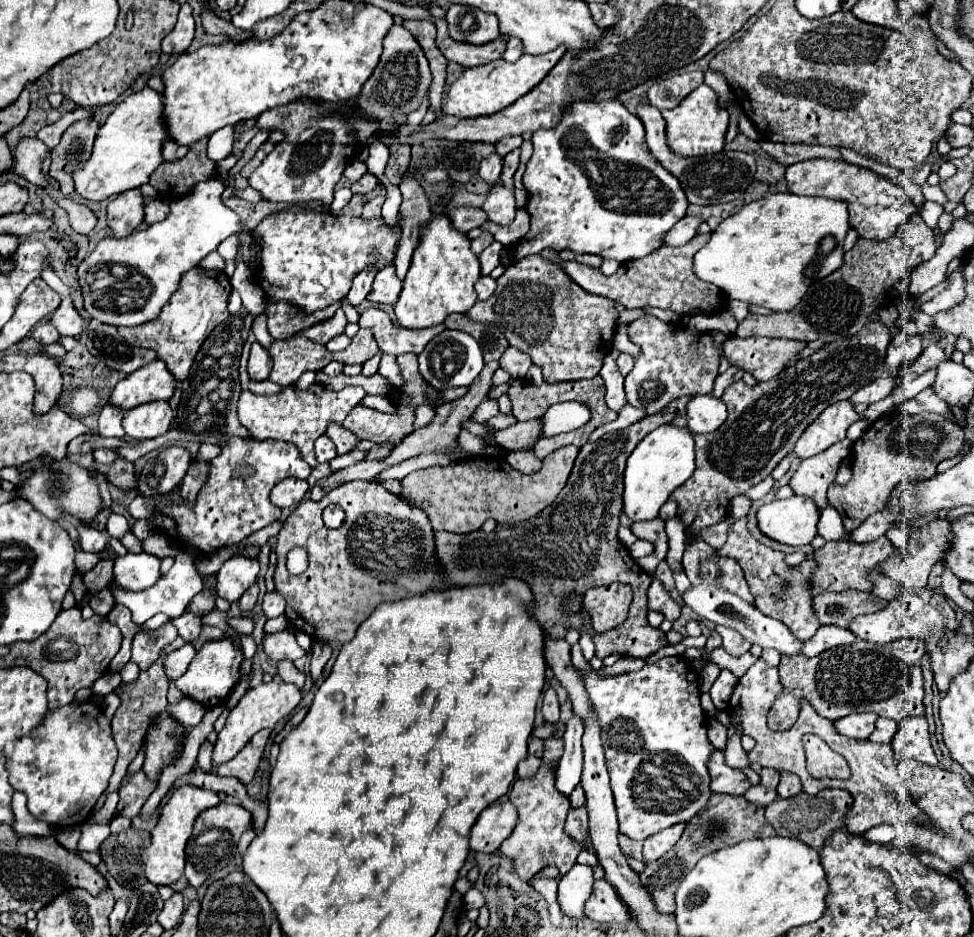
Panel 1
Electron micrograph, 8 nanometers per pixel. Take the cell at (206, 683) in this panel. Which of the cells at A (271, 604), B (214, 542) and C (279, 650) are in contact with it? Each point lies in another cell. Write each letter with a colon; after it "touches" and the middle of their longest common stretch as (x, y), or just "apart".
A: apart
B: apart
C: apart

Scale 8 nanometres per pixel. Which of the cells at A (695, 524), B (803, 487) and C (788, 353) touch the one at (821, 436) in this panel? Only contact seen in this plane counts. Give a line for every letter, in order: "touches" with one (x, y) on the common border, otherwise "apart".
A: touches (814, 420)
B: touches (823, 450)
C: apart

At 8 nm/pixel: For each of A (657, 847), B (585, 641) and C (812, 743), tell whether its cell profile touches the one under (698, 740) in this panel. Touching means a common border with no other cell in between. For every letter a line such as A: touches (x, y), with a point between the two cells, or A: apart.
A: touches (664, 828)
B: touches (582, 652)
C: apart

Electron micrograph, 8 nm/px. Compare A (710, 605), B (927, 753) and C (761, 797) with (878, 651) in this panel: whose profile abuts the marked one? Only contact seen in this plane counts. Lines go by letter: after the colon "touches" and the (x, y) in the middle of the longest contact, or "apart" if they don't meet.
A: touches (791, 656)
B: touches (910, 716)
C: apart

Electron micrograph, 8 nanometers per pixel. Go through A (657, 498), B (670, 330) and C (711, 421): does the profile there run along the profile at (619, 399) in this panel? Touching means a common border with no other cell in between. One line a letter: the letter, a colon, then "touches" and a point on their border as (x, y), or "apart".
A: apart
B: touches (625, 391)
C: apart

